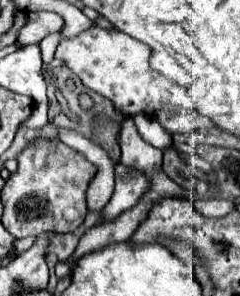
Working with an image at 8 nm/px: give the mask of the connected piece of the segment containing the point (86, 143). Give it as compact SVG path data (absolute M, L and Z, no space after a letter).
M60 129L58 133L60 133L62 143L66 143L68 147L72 147L76 151L82 151L84 157L92 159L92 163L96 165L98 173L88 187L86 201L88 201L90 211L100 211L110 201L110 195L114 191L114 167L116 167L116 163L110 161L110 155L100 145L82 137L80 133L76 133L72 129Z

